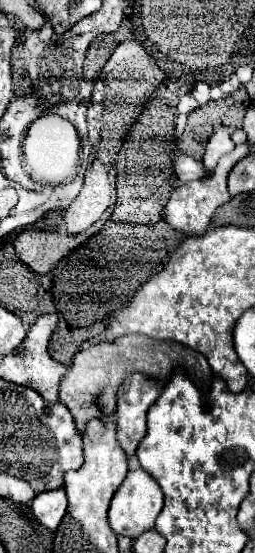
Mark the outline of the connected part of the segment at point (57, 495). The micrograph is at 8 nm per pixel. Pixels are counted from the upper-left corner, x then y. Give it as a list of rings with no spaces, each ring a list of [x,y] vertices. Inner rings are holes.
[[[63,489],[39,493],[31,503],[31,511],[35,513],[37,521],[51,531],[55,531],[57,525],[61,523],[65,509],[67,509],[67,497]]]

